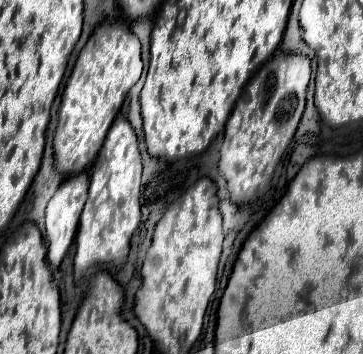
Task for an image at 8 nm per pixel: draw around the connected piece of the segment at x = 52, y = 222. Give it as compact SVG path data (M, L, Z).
M85 172L67 178L47 206L47 260L53 270L65 258L87 200L89 176Z

